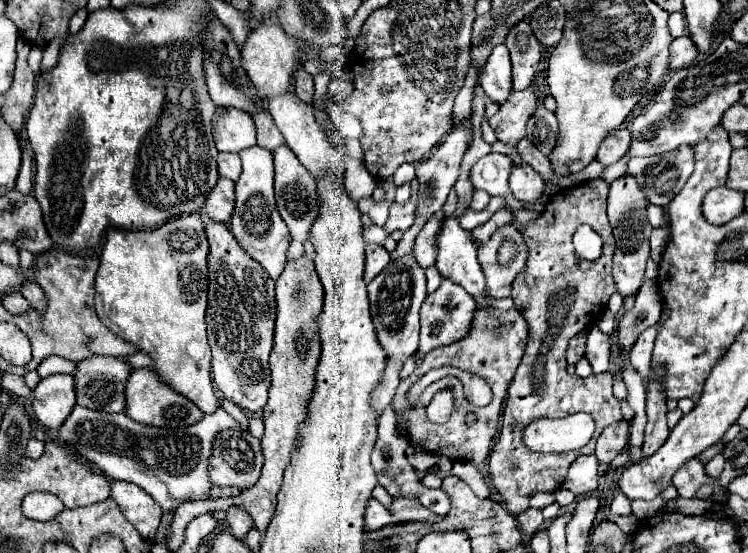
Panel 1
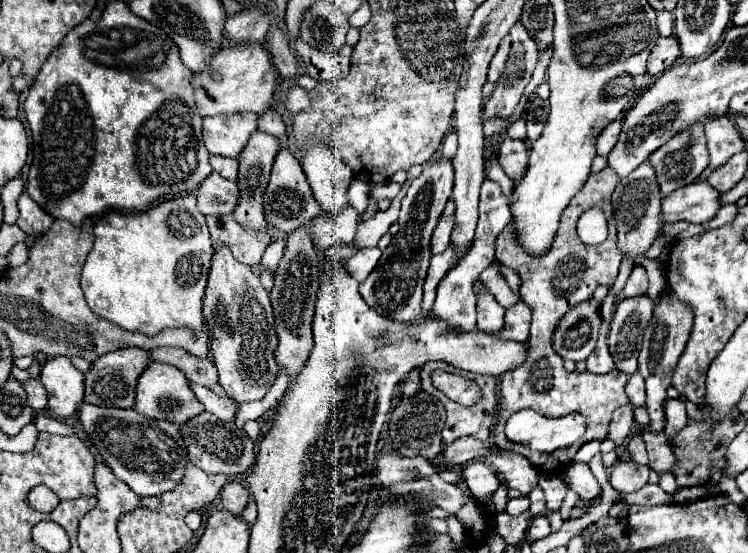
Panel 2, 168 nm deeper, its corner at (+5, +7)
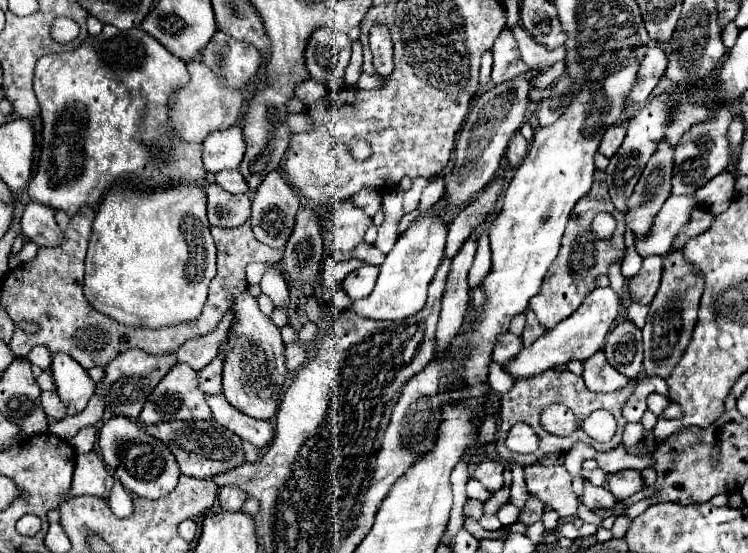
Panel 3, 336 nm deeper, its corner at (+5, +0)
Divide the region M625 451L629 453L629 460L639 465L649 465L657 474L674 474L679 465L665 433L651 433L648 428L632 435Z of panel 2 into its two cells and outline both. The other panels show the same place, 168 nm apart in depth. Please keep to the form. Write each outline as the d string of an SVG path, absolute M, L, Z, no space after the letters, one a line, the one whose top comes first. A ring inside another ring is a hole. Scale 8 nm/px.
M648 428L642 432L645 449L648 454L649 466L656 473L672 473L678 468L679 461L674 455L672 446L665 433L651 433Z
M636 433L628 439L625 451L629 453L629 460L639 463L639 465L649 465L642 433Z

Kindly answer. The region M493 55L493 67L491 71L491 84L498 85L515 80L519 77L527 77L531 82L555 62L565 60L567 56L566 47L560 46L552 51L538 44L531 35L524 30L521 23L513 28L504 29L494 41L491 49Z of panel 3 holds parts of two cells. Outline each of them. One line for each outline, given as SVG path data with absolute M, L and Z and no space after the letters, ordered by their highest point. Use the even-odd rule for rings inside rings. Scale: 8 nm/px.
M521 23L509 29L512 31L516 43L518 43L526 65L546 68L552 66L555 62L566 59L567 52L565 46L560 46L552 51L548 50L546 47L542 47L542 45L531 38L531 35L524 30Z
M510 29L500 32L491 51L493 55L492 85L506 83L519 77L527 77L533 82L545 70L545 67L526 65Z

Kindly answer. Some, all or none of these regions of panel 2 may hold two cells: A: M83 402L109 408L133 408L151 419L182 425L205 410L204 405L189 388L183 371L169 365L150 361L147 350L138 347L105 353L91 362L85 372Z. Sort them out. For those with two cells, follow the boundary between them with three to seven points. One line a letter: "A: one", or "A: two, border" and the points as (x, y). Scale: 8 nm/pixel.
A: two, border (151, 362), (137, 377), (134, 388), (133, 407)

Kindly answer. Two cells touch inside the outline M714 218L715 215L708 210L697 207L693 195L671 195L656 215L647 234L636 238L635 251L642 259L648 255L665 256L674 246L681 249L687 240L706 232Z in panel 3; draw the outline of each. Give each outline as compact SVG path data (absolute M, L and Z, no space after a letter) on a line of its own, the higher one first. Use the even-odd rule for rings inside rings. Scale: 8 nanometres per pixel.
M671 195L666 203L662 206L658 215L654 219L654 223L647 234L637 237L635 240L635 251L642 259L648 255L665 256L675 246L676 236L679 234L680 229L690 221L690 213L695 211L697 203L693 195Z
M699 207L695 208L695 211L690 213L690 221L688 224L682 227L679 234L677 234L675 247L681 249L687 240L706 232L710 228L714 218L715 215L708 212L708 210Z

